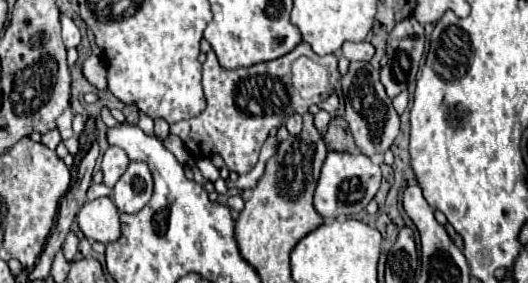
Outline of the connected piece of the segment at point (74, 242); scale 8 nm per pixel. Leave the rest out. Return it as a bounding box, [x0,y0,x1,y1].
[63,232,79,262]

